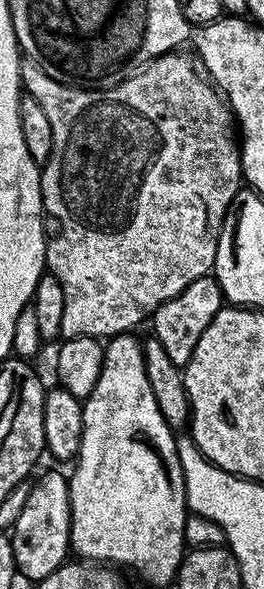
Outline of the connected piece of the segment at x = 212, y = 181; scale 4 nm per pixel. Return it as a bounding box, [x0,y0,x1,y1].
[21,50,243,340]

